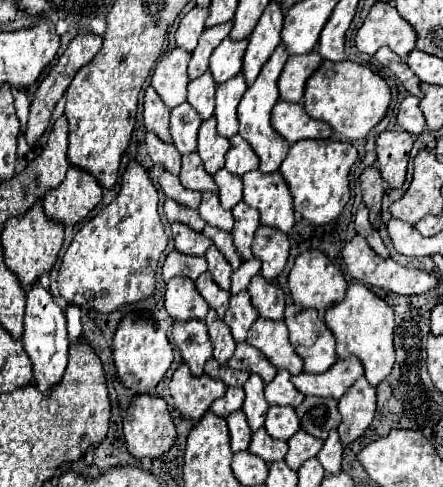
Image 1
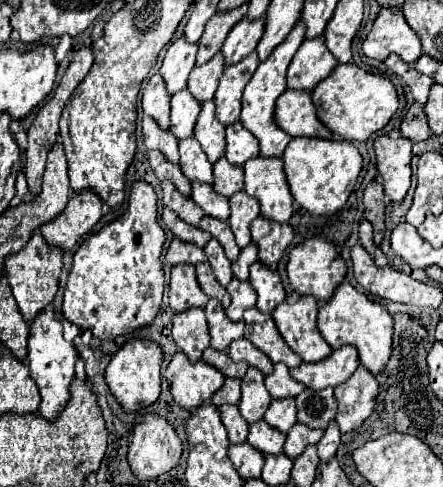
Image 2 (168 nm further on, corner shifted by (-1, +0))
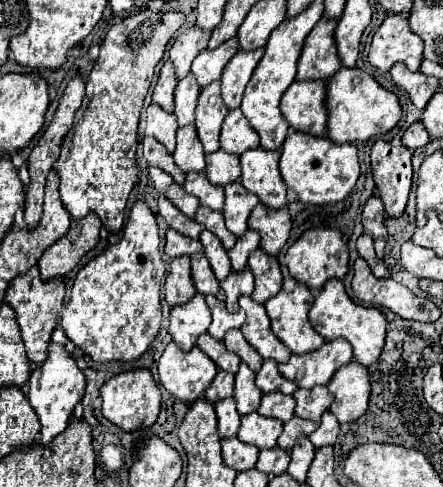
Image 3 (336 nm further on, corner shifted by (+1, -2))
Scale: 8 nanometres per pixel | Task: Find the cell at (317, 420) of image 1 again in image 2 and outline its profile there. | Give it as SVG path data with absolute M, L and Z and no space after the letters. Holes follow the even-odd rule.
M327 387L323 391L305 389L301 395L295 397L295 401L297 401L297 409L299 409L297 421L307 427L325 431L329 421L333 421L337 415L337 401L333 397L331 387Z

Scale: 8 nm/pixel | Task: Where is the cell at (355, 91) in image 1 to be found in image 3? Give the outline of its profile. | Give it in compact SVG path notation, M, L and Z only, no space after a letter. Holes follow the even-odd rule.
M341 67L329 81L327 87L327 137L335 143L367 141L371 137L381 137L389 133L401 119L401 107L397 95L385 91L373 77L361 69Z

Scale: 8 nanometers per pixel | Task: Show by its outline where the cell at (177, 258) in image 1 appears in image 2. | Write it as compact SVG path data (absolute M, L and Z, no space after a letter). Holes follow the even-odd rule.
M173 239L169 249L167 249L167 255L165 255L167 263L171 267L175 265L181 265L181 263L189 263L189 265L197 265L197 263L205 263L207 261L207 255L203 253L201 247L195 247L191 243L183 243L179 239Z

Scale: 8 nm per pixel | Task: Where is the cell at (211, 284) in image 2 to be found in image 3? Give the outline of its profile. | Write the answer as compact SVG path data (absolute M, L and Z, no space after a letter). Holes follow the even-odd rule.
M195 253L191 255L191 275L193 275L193 283L195 289L203 295L215 295L219 301L225 301L225 293L219 287L217 277L213 275L207 259L203 253Z

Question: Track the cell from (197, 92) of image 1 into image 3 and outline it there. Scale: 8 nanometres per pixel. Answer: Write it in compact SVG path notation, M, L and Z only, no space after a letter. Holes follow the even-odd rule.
M231 37L217 49L203 49L191 67L191 73L197 77L201 87L207 87L209 83L217 81L225 69L225 65L231 61L231 57L239 51L239 39Z

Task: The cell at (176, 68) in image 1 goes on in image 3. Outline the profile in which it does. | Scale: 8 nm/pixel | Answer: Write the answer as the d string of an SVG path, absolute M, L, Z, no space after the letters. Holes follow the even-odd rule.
M191 27L177 37L177 41L169 51L169 59L175 65L177 79L183 79L189 73L193 59L201 49L207 47L209 37L211 37L211 31L201 31L199 27Z

